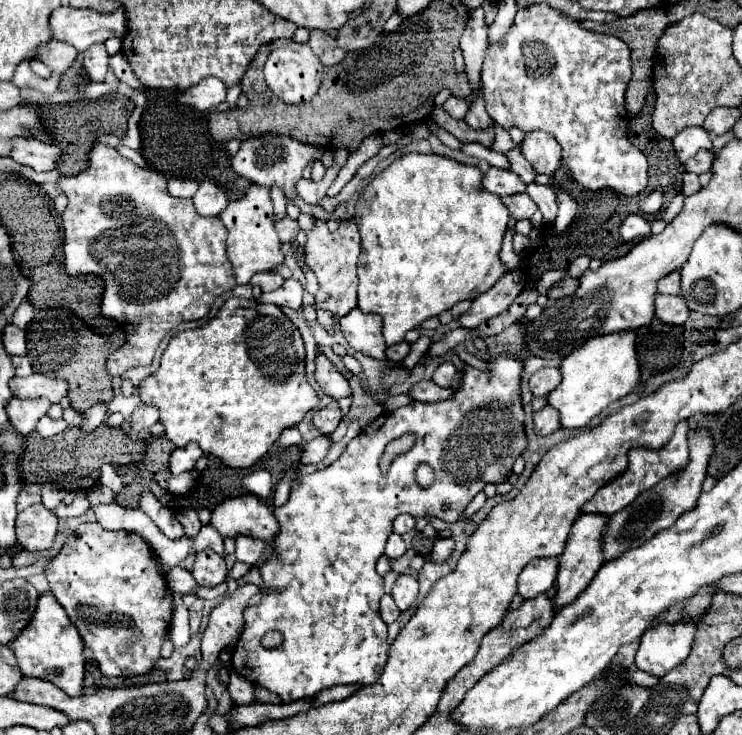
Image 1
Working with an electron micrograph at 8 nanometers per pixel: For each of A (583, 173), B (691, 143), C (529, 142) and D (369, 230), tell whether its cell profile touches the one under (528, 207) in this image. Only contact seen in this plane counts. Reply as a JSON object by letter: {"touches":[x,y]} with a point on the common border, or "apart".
{"A":"apart","B":"apart","C":"apart","D":{"touches":[505,206]}}

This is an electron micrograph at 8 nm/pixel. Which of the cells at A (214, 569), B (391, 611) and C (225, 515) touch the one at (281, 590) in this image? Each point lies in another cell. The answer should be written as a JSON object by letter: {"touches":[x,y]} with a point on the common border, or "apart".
{"A":"apart","B":{"touches":[379,611]},"C":{"touches":[276,523]}}

